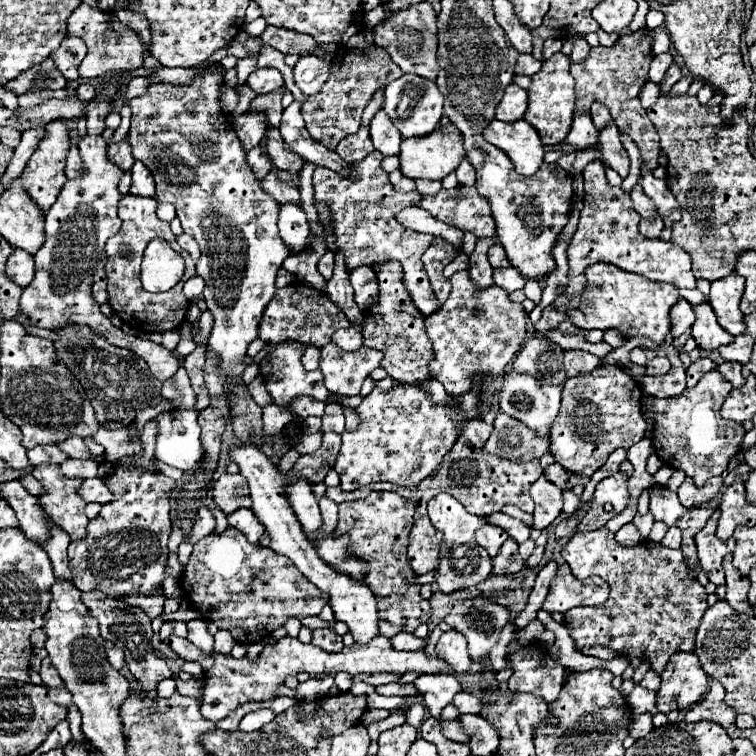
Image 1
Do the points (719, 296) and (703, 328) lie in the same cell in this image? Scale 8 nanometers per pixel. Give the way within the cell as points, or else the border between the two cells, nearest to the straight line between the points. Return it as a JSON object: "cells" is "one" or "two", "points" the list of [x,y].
{"cells":"two","points":[[707,300],[710,304],[710,307],[712,307],[714,313],[716,314],[718,323],[726,331],[728,331],[728,333],[731,333],[735,336]]}

